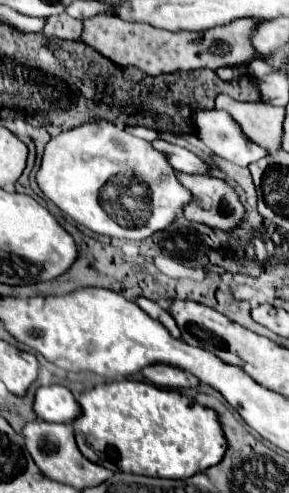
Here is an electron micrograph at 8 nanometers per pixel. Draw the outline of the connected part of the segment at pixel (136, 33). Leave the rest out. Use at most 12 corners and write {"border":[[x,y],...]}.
{"border":[[84,20],[82,42],[146,74],[210,68],[236,82],[258,20],[170,34]]}

